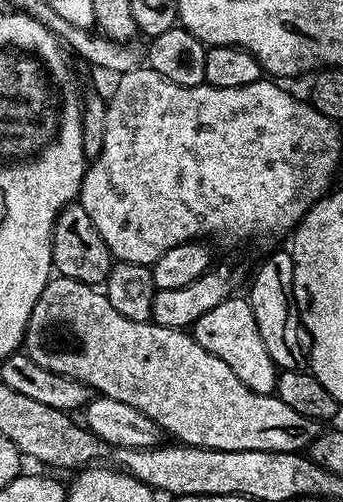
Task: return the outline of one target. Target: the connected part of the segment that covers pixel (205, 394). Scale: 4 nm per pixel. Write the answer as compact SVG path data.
M62 277L48 278L41 297L37 297L37 305L33 305L33 313L29 313L27 331L23 334L22 346L25 348L27 356L37 365L41 365L41 369L49 369L53 373L61 373L65 377L73 377L77 381L84 383L86 387L91 388L92 392L104 395L105 397L113 397L117 401L125 401L125 405L133 405L133 409L145 413L145 417L152 419L172 440L188 447L208 447L218 451L261 449L262 451L302 452L304 449L310 448L311 442L321 433L320 420L305 417L301 413L297 413L297 409L289 409L289 405L285 405L285 401L281 401L278 395L253 393L253 389L246 387L241 381L241 377L237 377L237 373L233 373L233 369L229 369L229 365L225 365L225 361L221 361L221 357L209 353L209 349L201 346L195 340L194 334L178 327L162 327L153 321L145 323L129 321L129 317L121 317L121 313L117 313L117 309L113 309L113 305L109 305L107 296L102 290L96 289L90 283L82 283L81 281L73 281L72 279Z

